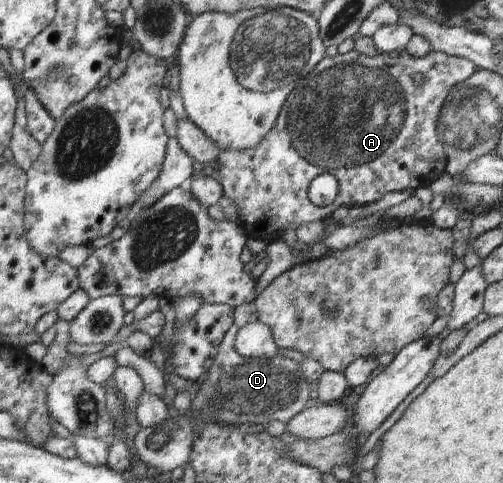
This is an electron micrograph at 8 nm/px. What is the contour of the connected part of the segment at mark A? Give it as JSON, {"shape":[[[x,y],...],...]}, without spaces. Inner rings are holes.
{"shape":[[[355,50],[345,54],[337,54],[329,57],[325,56],[312,67],[309,74],[299,80],[299,88],[293,89],[285,99],[285,104],[281,107],[275,126],[265,135],[259,144],[253,148],[234,151],[227,149],[221,151],[216,161],[219,170],[219,182],[221,183],[224,197],[230,198],[238,210],[238,223],[242,226],[245,234],[254,238],[262,239],[267,244],[281,238],[281,232],[285,232],[289,227],[294,230],[303,223],[323,221],[332,216],[336,208],[346,206],[348,209],[353,206],[370,205],[377,202],[384,194],[393,191],[415,190],[423,186],[429,187],[434,180],[441,178],[447,172],[448,157],[445,156],[444,147],[437,136],[437,123],[441,107],[453,86],[467,80],[473,73],[477,72],[476,64],[463,57],[451,56],[441,51],[431,51],[429,54],[419,58],[413,58],[406,50],[396,53],[379,53],[377,56],[368,57]],[[323,173],[332,174],[338,182],[338,195],[335,200],[327,206],[315,206],[308,197],[308,188],[316,176]]]}

